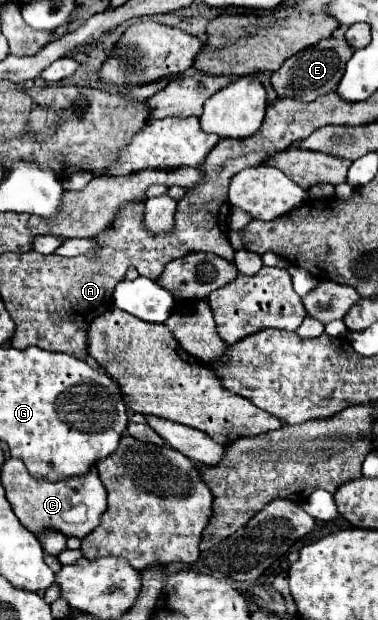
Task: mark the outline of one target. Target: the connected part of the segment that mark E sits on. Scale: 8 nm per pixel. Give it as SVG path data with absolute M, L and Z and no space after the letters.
M342 35L322 39L316 45L292 55L282 63L278 71L272 73L272 87L278 91L280 97L290 97L290 99L300 99L300 101L314 101L316 97L334 91L338 87L338 81L342 79L344 65L352 57L354 49L346 43Z

